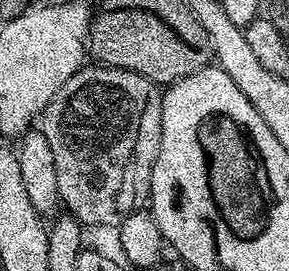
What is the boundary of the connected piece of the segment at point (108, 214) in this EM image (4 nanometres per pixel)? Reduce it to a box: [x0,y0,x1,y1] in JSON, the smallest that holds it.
[39,64,161,227]

